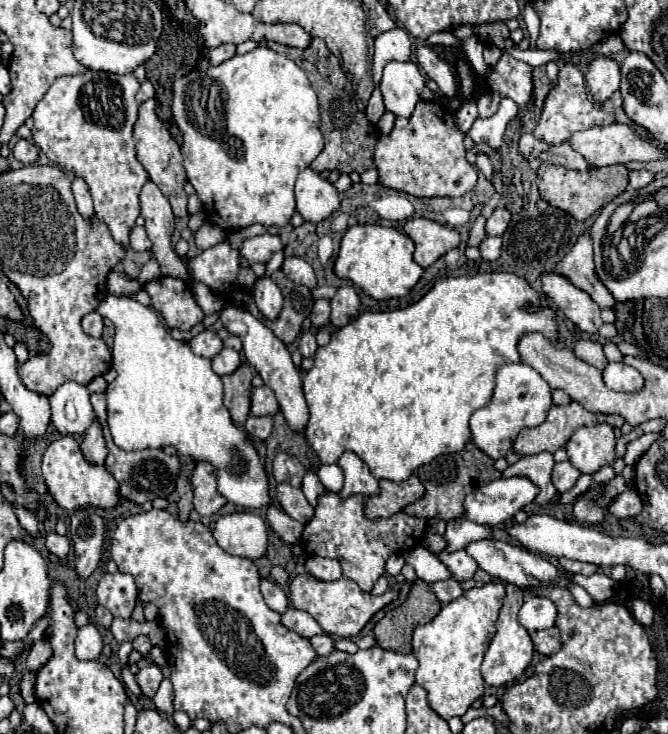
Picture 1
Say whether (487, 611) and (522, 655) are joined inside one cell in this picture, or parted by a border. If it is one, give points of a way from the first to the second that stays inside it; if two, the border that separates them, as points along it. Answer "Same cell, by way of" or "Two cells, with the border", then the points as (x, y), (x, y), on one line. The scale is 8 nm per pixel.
Two cells, with the border (486, 685), (482, 678), (481, 665), (484, 654), (492, 638), (496, 635), (495, 625), (503, 606), (503, 599), (505, 598), (505, 584)

